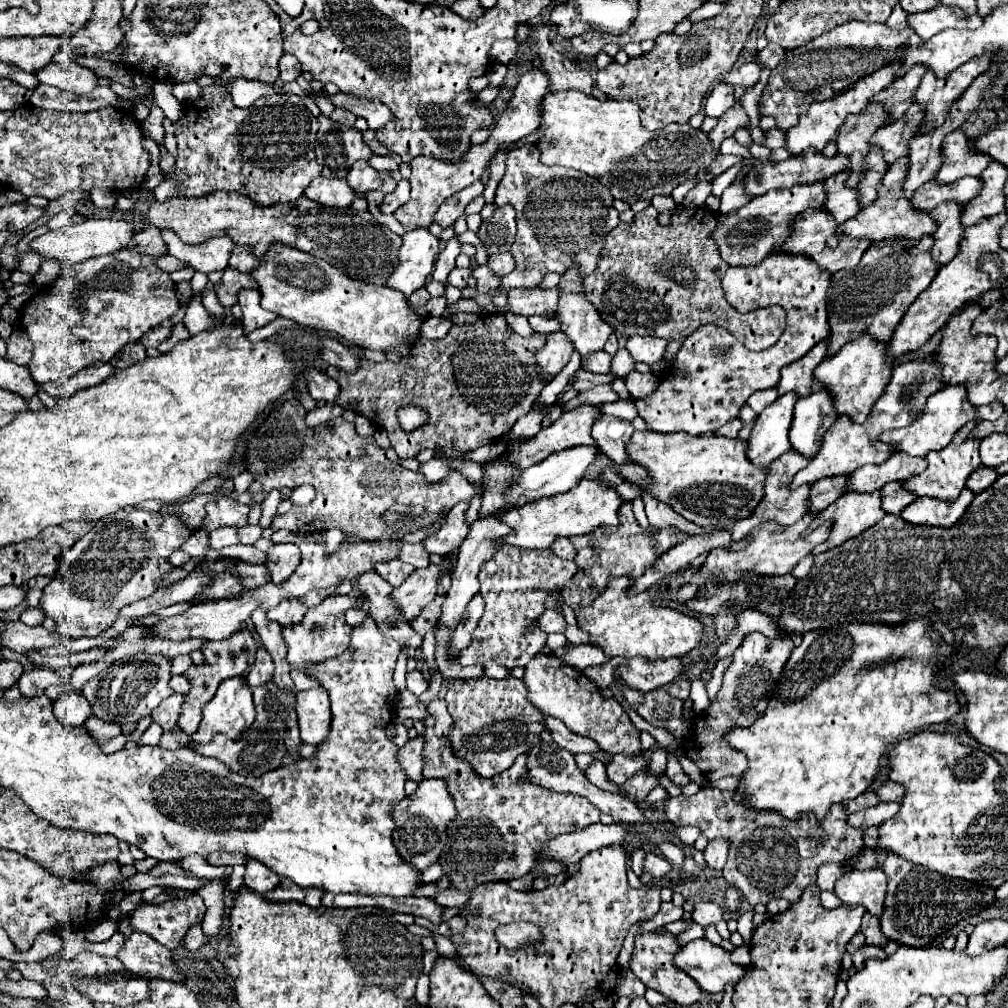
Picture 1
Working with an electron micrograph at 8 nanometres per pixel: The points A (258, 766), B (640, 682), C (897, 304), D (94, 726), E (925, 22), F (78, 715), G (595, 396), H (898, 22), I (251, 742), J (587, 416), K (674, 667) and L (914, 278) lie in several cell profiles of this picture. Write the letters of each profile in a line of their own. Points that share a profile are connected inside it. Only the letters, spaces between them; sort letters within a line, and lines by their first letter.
A I
B K
C L
D
E
F
G
H
J

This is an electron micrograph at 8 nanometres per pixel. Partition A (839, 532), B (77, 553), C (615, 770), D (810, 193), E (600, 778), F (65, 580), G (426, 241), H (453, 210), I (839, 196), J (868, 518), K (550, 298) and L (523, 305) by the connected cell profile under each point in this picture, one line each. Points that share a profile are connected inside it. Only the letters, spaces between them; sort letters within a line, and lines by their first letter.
A J
B F
C
D
E
G
H
I
K L

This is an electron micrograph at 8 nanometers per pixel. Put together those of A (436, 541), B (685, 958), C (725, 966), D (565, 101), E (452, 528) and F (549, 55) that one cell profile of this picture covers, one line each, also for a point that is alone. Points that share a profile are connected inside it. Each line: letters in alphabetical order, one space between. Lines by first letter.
A E
B C
D
F

